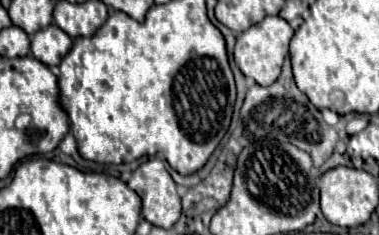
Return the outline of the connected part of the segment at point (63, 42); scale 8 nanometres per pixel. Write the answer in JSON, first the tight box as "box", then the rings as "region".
{"box":[31,23,71,67],"region":[[[55,23],[37,31],[31,37],[33,55],[49,67],[59,65],[61,59],[65,57],[65,53],[69,51],[69,47],[71,47],[71,37],[65,31],[61,31]]]}

